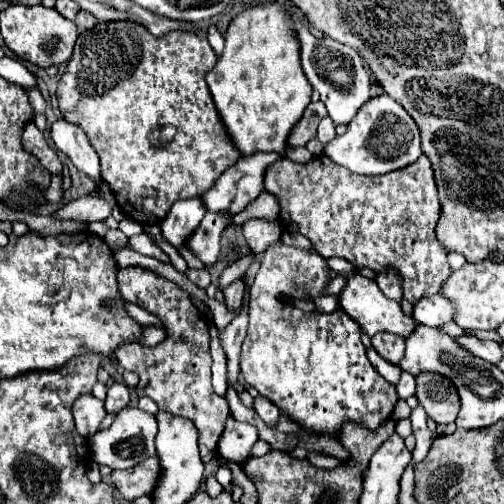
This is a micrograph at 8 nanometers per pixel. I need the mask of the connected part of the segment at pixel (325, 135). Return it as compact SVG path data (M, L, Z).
M326 116L326 118L320 122L320 126L318 126L316 138L318 138L322 144L328 144L334 136L336 136L336 124Z

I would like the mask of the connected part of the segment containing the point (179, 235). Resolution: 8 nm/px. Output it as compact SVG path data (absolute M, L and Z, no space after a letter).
M202 196L178 200L168 212L166 220L160 222L164 238L172 246L182 246L186 236L190 236L198 228L204 214L206 214L206 206L202 204Z

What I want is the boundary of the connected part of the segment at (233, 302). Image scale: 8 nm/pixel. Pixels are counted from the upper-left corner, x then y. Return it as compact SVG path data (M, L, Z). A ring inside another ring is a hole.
M234 280L228 288L224 288L224 306L228 310L236 310L242 306L242 288L244 284L240 280Z

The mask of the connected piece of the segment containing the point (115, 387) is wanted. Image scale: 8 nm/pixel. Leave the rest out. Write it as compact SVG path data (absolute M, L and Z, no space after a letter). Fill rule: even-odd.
M120 382L110 384L106 396L106 412L118 412L128 406L128 388Z

